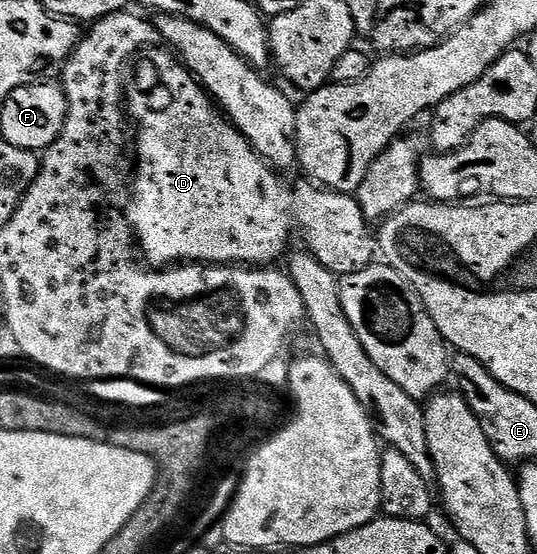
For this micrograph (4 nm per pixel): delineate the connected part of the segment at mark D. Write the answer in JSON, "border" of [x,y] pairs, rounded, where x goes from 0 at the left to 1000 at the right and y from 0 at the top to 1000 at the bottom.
{"border":[[[281,88],[276,90],[272,96],[261,97],[257,105],[250,108],[251,114],[251,130],[242,130],[240,143],[244,143],[251,150],[259,150],[253,153],[251,159],[242,159],[240,164],[240,208],[251,213],[251,222],[259,227],[259,238],[251,244],[251,366],[259,372],[259,381],[266,390],[261,392],[253,403],[248,403],[248,417],[250,422],[255,426],[255,439],[257,444],[263,448],[266,444],[266,453],[274,458],[272,473],[281,478],[318,478],[324,477],[328,471],[346,471],[350,477],[356,478],[458,478],[469,486],[490,486],[495,484],[499,478],[512,478],[520,466],[527,460],[527,451],[534,446],[534,437],[542,431],[542,422],[547,421],[549,415],[559,410],[564,415],[564,431],[572,437],[570,451],[577,455],[577,458],[587,462],[587,469],[590,469],[598,478],[605,482],[605,486],[622,493],[622,496],[629,496],[633,500],[642,496],[654,496],[659,489],[678,489],[680,484],[693,480],[695,468],[691,468],[691,453],[695,460],[695,417],[693,412],[687,408],[683,395],[678,394],[676,386],[672,384],[672,377],[669,375],[669,363],[667,357],[659,350],[654,348],[641,348],[635,345],[611,345],[607,341],[596,341],[592,336],[581,334],[577,329],[572,330],[557,330],[549,338],[549,345],[546,339],[540,338],[538,332],[533,330],[529,318],[521,314],[521,310],[514,309],[510,301],[505,300],[503,294],[495,294],[492,287],[488,287],[479,274],[464,262],[464,255],[460,249],[451,244],[441,231],[432,226],[430,217],[421,213],[410,199],[406,191],[397,184],[391,171],[385,170],[384,164],[378,162],[376,157],[371,153],[371,144],[363,141],[361,135],[356,134],[354,128],[348,126],[346,121],[341,119],[339,114],[333,112],[331,105],[317,90],[302,88],[304,92],[289,92],[296,88]]]}

